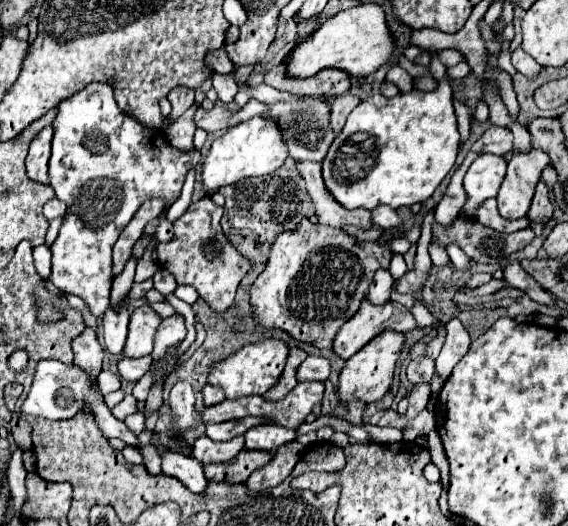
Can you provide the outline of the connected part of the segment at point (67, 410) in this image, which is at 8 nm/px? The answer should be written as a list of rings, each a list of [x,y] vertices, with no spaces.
[[[40,361],[34,373],[34,383],[30,389],[30,395],[26,397],[24,405],[22,405],[22,413],[24,415],[34,415],[34,417],[44,417],[44,419],[70,419],[74,417],[78,411],[88,409],[94,417],[94,421],[98,423],[98,429],[102,431],[104,437],[118,437],[122,439],[126,445],[134,445],[142,451],[144,455],[144,465],[152,475],[162,473],[160,469],[160,455],[156,451],[156,447],[152,443],[140,445],[138,439],[132,435],[132,431],[124,425],[124,421],[118,421],[112,411],[108,409],[108,405],[104,403],[104,395],[100,393],[98,383],[92,379],[92,375],[82,369],[80,365],[64,365],[60,361]]]

